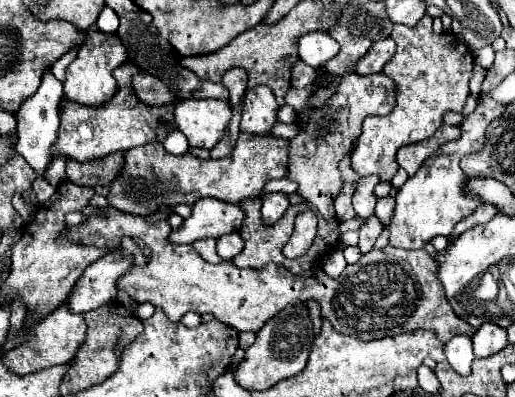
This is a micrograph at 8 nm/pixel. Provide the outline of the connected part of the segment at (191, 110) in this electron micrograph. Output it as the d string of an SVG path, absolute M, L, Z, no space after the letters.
M184 99L174 105L174 123L176 127L186 135L190 147L202 147L202 149L212 149L220 137L224 135L224 129L232 117L230 105L224 101L214 101L214 99Z

